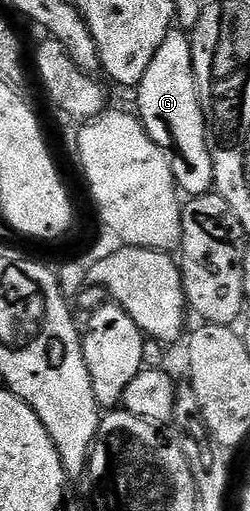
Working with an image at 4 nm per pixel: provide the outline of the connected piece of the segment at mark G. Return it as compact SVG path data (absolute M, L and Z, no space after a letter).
M170 29L151 64L147 64L147 72L143 72L143 80L135 93L135 113L149 139L167 156L178 191L185 196L210 193L214 189L213 165L205 143L205 121L193 79L193 43L188 33Z

